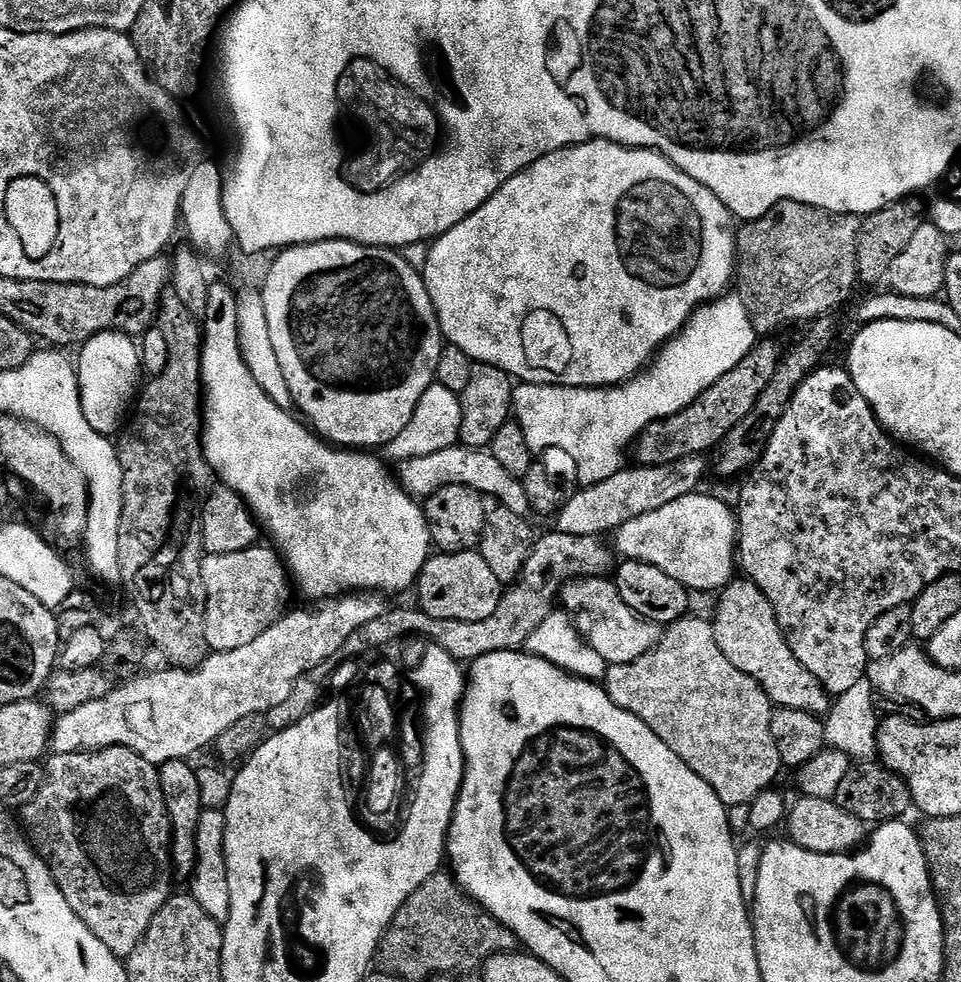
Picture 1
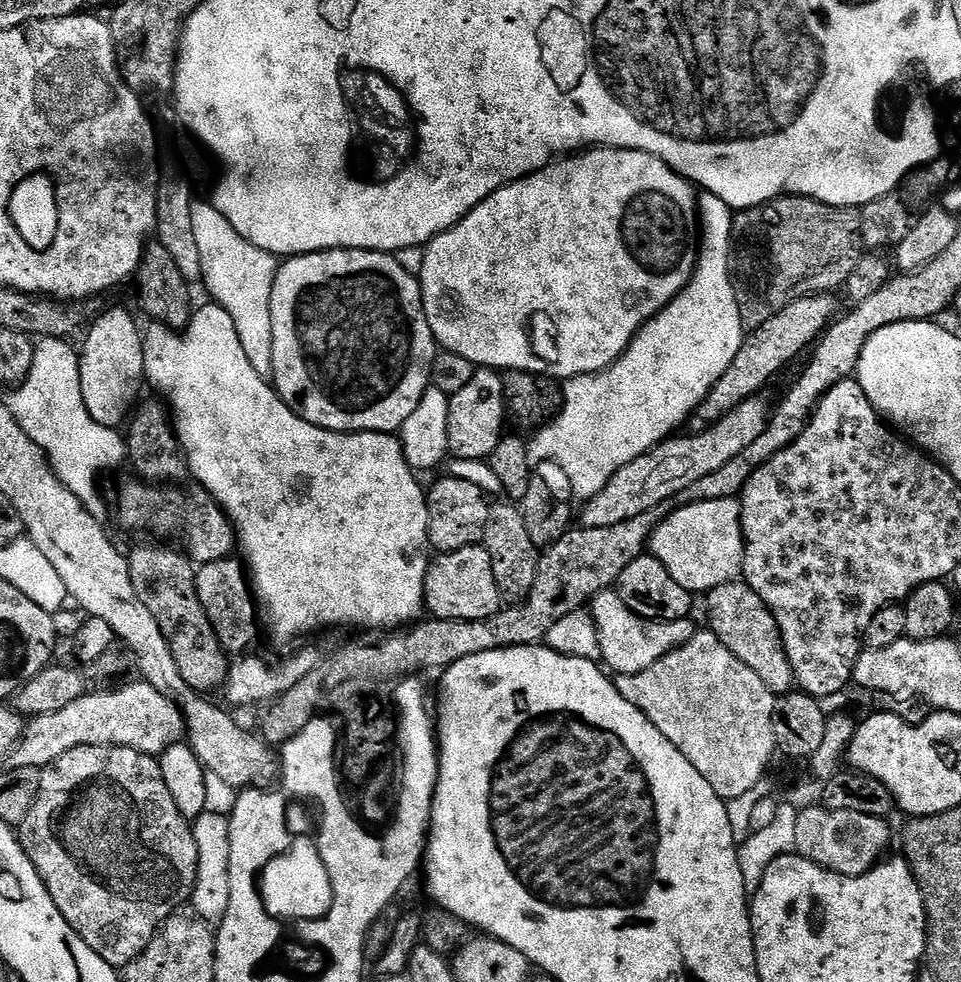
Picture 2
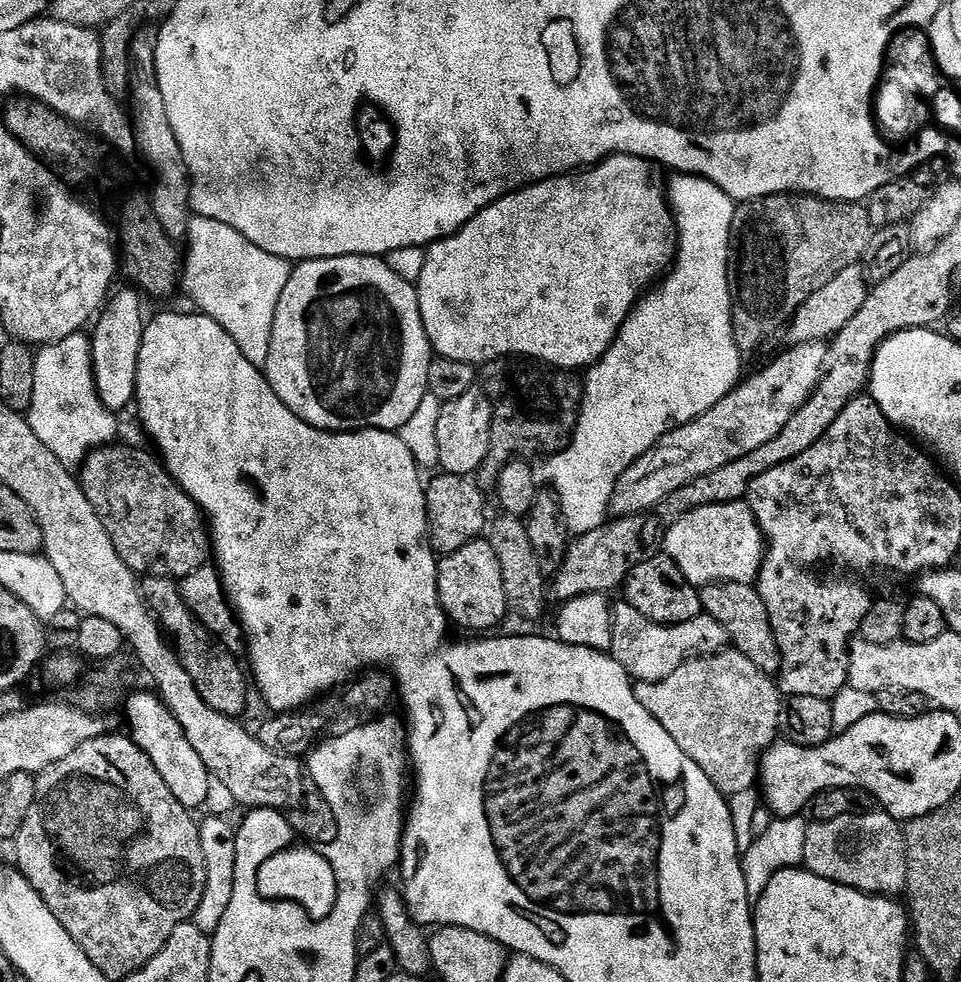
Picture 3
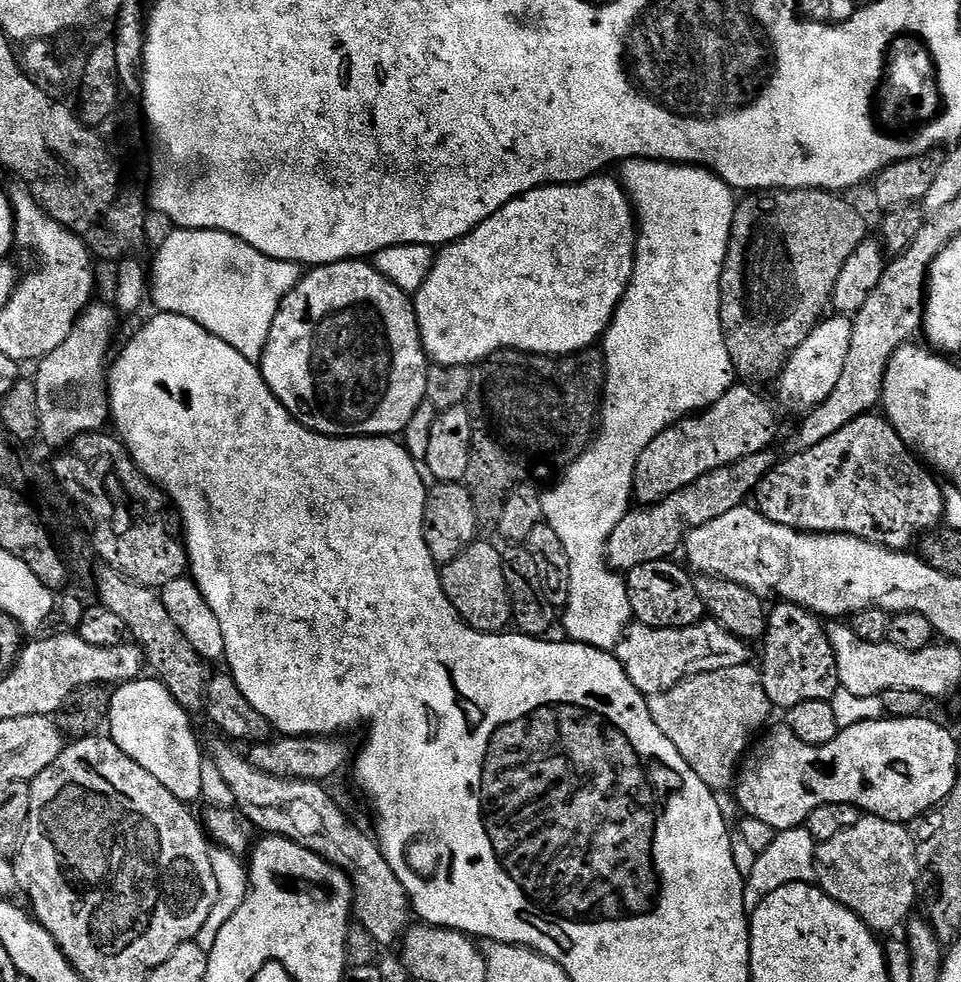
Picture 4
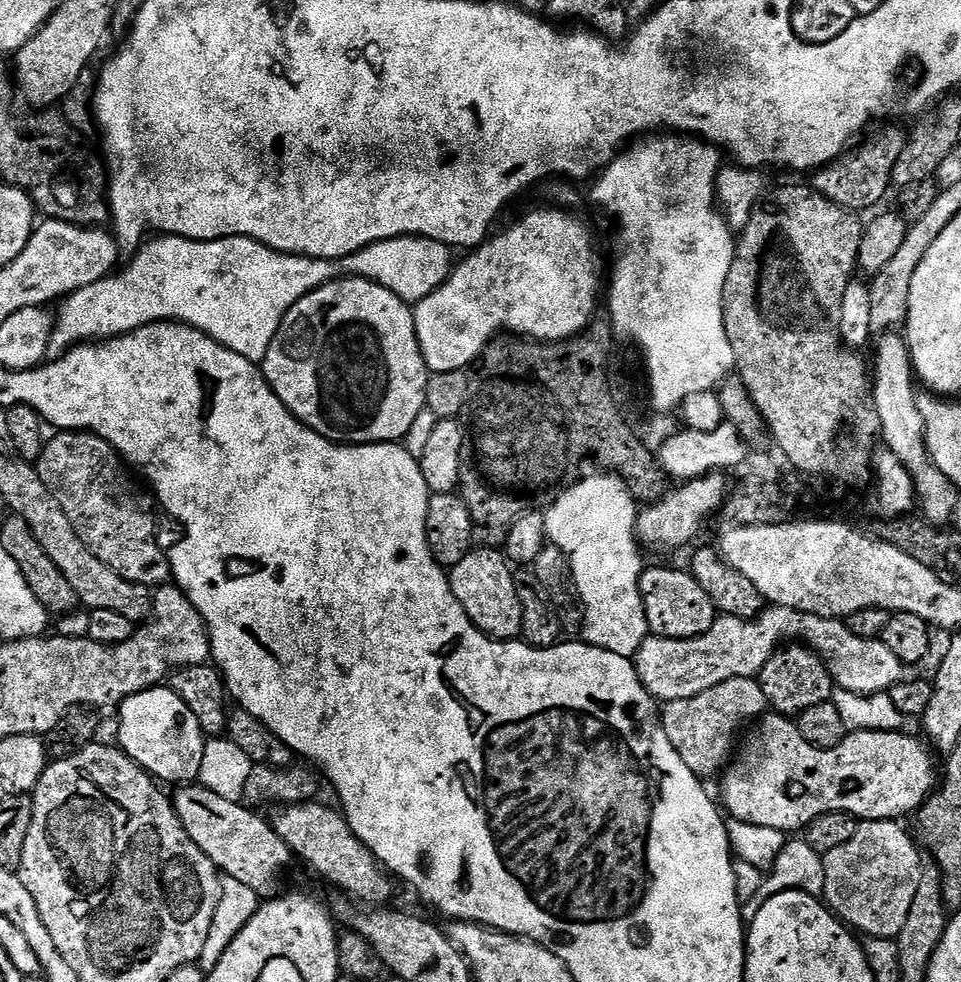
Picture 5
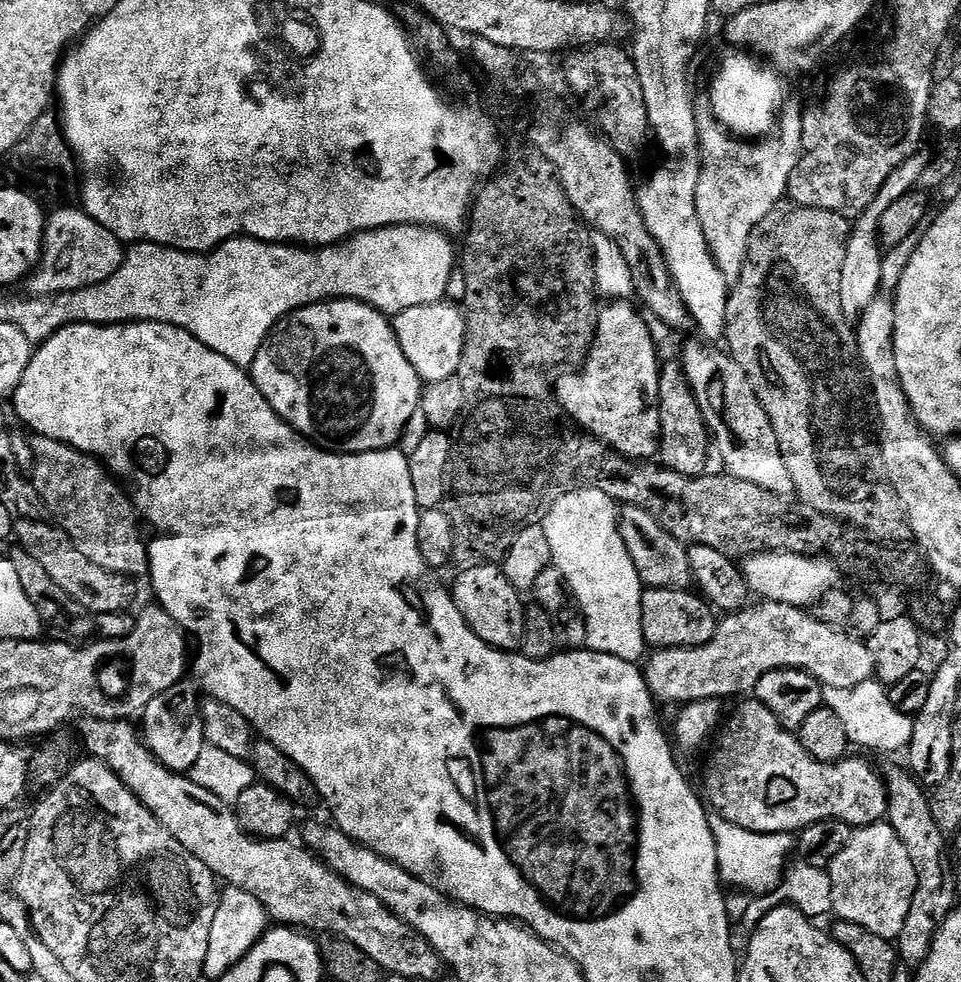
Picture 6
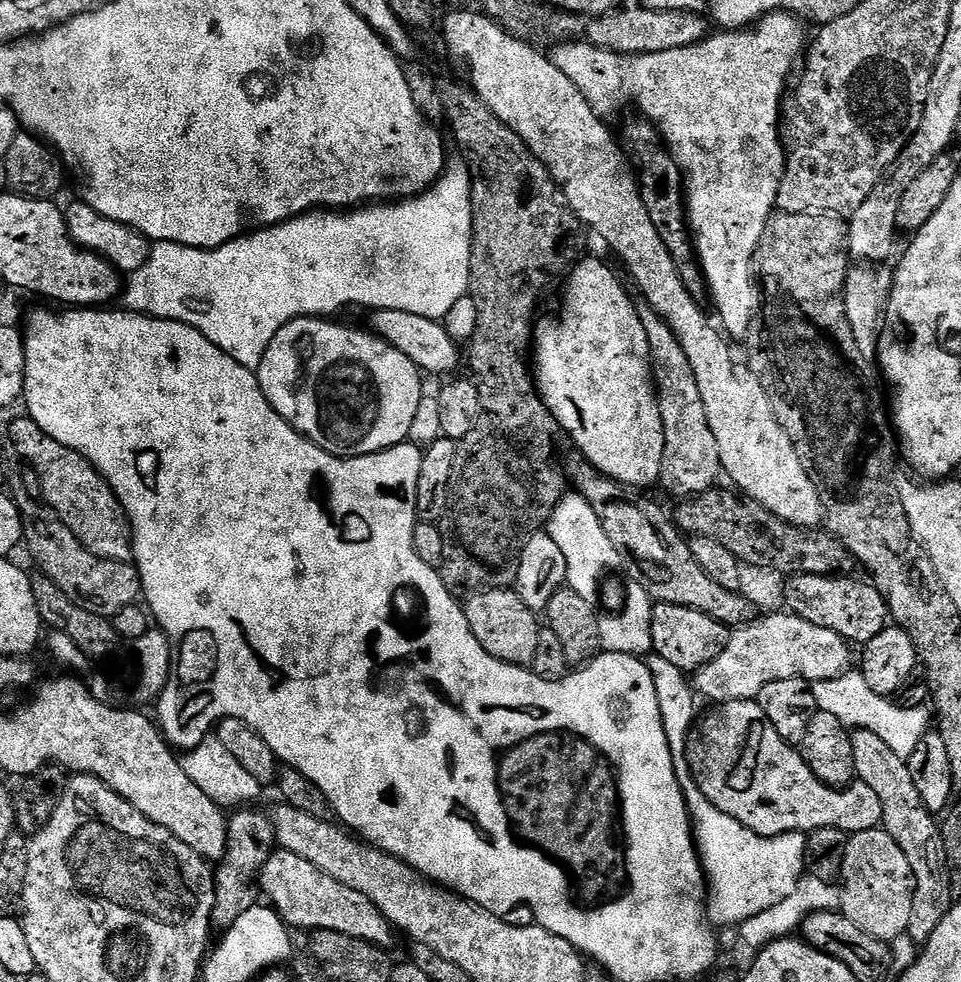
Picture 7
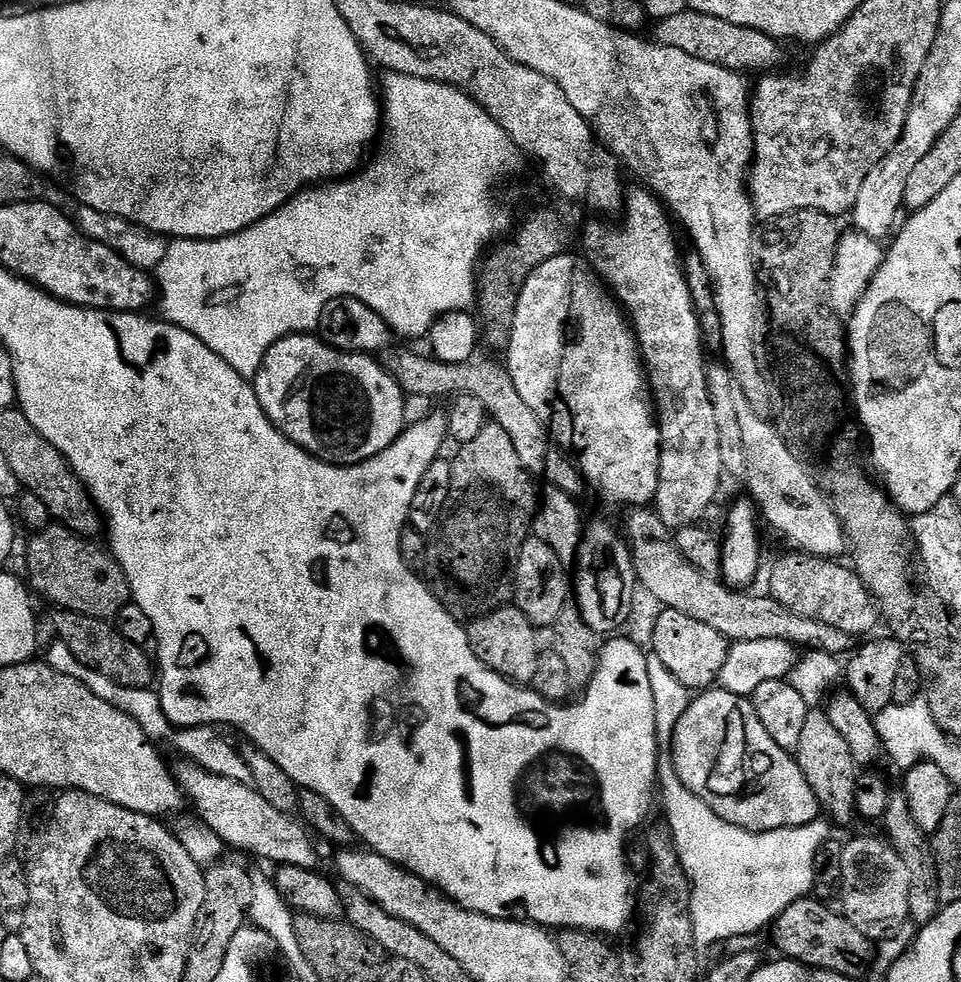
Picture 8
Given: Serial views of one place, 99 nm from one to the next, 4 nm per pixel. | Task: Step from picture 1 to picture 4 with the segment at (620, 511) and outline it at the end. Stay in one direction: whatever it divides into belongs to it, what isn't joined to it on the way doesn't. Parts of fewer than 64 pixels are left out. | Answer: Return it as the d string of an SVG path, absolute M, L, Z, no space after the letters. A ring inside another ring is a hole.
M829 315L817 324L806 342L802 342L792 352L778 377L782 403L789 404L792 408L811 410L824 404L826 398L834 394L834 386L838 386L838 378L842 378L842 370L846 366L846 356L850 354L852 323L847 315ZM744 382L733 383L712 407L658 434L658 438L646 446L642 458L638 458L632 483L635 499L644 506L654 505L690 486L690 482L702 478L702 474L710 470L718 470L750 454L771 449L772 439L776 436L776 412L771 402L752 388L755 387Z

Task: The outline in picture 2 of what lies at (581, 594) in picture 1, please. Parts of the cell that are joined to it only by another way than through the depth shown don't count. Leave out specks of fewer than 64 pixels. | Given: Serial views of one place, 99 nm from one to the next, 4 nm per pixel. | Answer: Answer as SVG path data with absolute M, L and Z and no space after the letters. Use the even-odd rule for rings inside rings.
M609 590L594 597L590 605L590 615L596 621L600 660L609 669L612 667L611 671L616 676L629 676L642 670L650 670L654 662L666 658L666 654L682 647L698 631L697 625L692 625L691 619L660 622L642 618L634 614L630 606L626 606L626 602L622 602L620 593L616 590Z

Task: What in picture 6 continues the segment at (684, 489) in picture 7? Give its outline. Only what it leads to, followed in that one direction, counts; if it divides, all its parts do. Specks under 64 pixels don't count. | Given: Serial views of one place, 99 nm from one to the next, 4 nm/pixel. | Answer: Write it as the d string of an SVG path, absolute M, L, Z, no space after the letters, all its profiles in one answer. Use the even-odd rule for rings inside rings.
M665 363L660 370L660 451L658 460L665 468L683 476L701 476L708 464L710 433L704 425L702 410L679 363Z

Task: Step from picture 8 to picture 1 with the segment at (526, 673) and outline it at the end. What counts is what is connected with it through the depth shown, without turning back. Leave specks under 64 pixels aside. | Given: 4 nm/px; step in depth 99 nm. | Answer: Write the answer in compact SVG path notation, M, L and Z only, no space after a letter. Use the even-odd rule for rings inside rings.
M479 550L429 555L414 585L414 593L420 599L419 611L430 614L430 618L454 622L482 622L482 618L490 618L498 610L505 591L505 585L490 570Z

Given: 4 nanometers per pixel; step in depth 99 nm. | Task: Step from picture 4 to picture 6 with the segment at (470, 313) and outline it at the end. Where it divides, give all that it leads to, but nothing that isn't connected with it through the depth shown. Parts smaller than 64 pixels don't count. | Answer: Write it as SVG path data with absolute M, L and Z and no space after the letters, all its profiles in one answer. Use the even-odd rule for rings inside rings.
M448 303L414 306L410 310L395 313L392 320L392 328L402 346L402 352L406 358L410 358L410 366L414 366L424 384L442 382L457 375L460 370L468 321L459 303Z

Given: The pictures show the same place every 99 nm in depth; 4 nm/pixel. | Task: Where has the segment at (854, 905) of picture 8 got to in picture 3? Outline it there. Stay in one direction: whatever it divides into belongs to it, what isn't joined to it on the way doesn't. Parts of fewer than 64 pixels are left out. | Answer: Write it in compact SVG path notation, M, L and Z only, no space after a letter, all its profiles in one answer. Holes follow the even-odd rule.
M873 810L861 816L830 818L830 822L809 823L802 864L809 872L818 874L818 878L850 886L870 896L896 898L908 887L904 830L901 821L883 810Z

